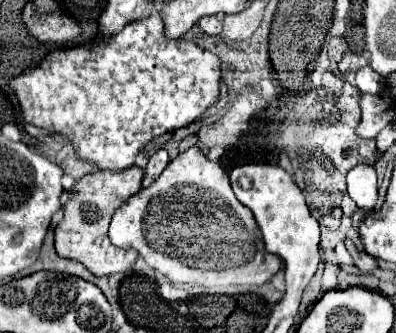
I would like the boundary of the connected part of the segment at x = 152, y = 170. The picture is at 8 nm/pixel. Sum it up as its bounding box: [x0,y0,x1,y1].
[142,150,168,188]

